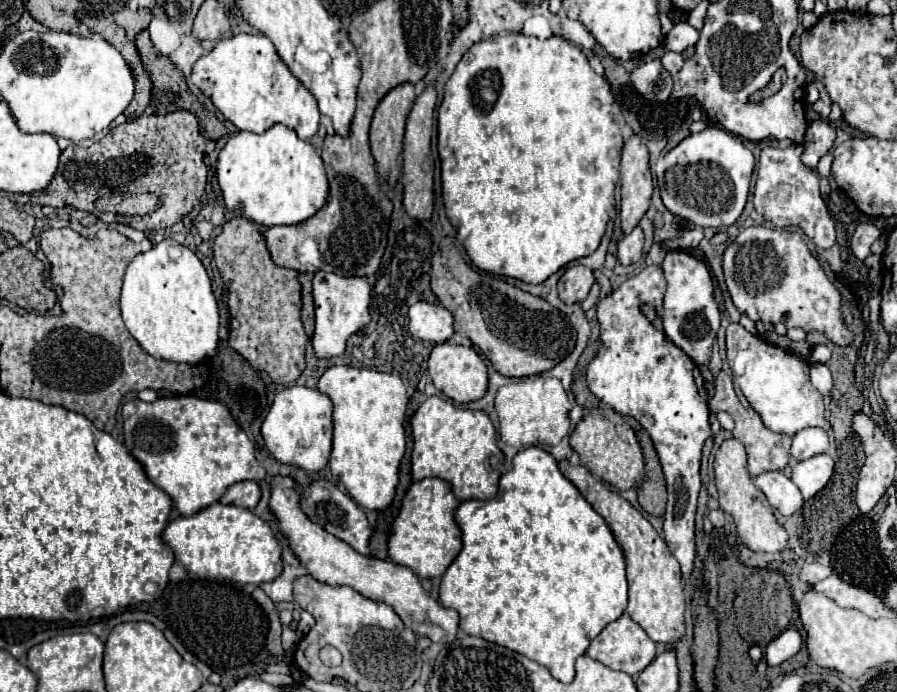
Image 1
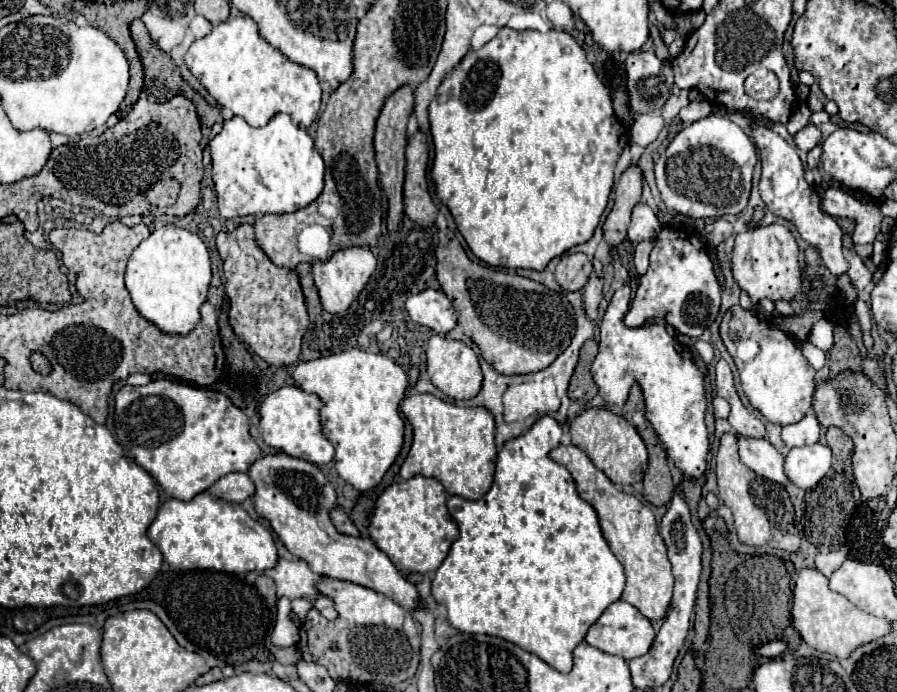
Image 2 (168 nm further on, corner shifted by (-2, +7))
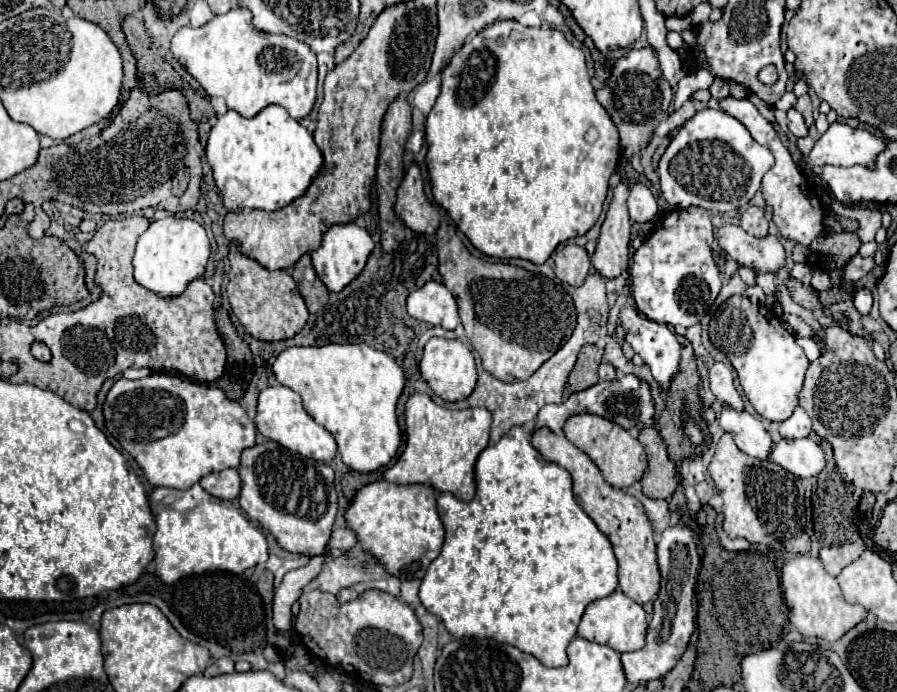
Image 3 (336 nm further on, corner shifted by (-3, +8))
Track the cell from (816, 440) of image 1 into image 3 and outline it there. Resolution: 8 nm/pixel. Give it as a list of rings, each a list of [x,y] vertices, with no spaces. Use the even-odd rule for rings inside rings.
[[[795,407],[793,415],[781,423],[779,433],[785,439],[801,439],[801,437],[807,437],[811,433],[811,417],[801,407]]]

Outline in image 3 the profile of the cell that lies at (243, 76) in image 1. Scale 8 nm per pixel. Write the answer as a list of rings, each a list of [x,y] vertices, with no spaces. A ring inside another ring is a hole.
[[[245,7],[215,15],[201,27],[181,27],[171,39],[171,53],[209,97],[225,99],[227,107],[243,117],[255,117],[271,103],[285,107],[297,121],[313,109],[317,87],[315,53],[299,39],[259,31]]]

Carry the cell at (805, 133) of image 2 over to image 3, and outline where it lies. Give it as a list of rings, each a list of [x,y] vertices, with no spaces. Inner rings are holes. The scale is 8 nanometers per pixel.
[[[789,109],[787,111],[787,123],[789,123],[789,131],[795,135],[795,137],[805,137],[809,135],[807,127],[805,127],[805,121],[803,121],[803,115],[797,111],[797,109]]]

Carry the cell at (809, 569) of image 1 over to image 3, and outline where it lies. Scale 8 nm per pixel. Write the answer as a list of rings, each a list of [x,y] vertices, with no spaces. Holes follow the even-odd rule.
[[[847,543],[847,545],[841,545],[841,547],[823,547],[821,559],[823,559],[825,571],[837,577],[845,569],[845,565],[859,559],[859,555],[863,551],[865,551],[863,543]]]

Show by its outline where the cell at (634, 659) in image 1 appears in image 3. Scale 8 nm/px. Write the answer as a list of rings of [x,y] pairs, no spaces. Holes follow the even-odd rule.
[[[619,587],[611,595],[589,603],[577,627],[579,637],[599,643],[599,645],[609,645],[611,649],[619,653],[641,649],[645,645],[645,631],[647,631],[647,617],[645,617],[643,607],[635,603],[633,599],[629,599]]]

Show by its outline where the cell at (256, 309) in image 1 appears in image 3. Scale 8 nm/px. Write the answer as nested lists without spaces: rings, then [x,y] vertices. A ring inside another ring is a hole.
[[[231,247],[229,261],[231,271],[229,271],[227,297],[233,307],[233,313],[237,315],[239,323],[247,329],[247,333],[251,333],[261,341],[279,341],[293,337],[303,329],[309,313],[291,275],[287,275],[285,271],[267,271],[257,261],[243,257],[237,251],[237,247]]]

